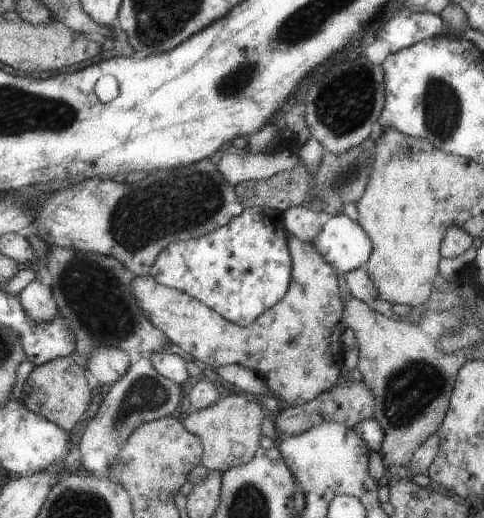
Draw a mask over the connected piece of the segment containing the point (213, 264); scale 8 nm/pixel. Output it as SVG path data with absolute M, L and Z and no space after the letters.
M252 206L205 236L166 245L149 275L160 285L190 294L226 320L247 326L285 295L291 269L292 255L281 212Z

